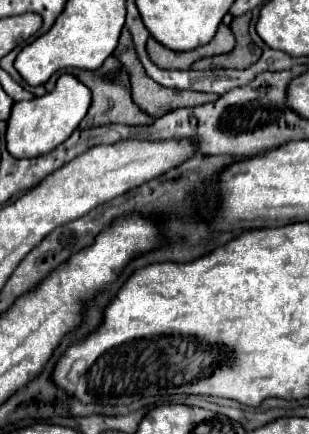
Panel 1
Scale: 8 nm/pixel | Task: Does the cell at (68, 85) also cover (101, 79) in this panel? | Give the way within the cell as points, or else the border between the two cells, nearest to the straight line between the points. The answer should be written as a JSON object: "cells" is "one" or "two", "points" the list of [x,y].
{"cells":"two","points":[[70,74],[75,76],[80,82],[83,82],[91,92],[91,104],[87,116],[83,119],[82,126]]}

